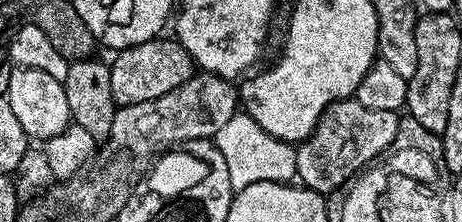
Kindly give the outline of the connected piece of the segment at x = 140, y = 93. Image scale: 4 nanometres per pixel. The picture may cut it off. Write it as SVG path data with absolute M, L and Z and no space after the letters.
M155 38L131 48L123 48L115 55L118 56L115 60L109 61L115 105L152 102L160 98L160 94L168 94L168 90L184 86L184 82L196 75L196 65L188 50L184 50L184 46L177 39L162 39Z

